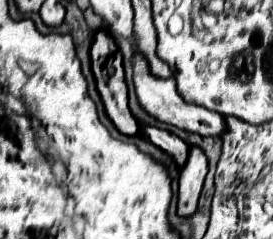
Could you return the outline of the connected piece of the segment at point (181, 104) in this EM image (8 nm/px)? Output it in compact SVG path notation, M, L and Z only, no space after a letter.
M141 54L133 56L133 66L135 66L137 100L139 100L139 106L149 116L153 116L159 122L165 122L165 124L171 124L171 126L177 126L181 130L195 132L195 134L201 134L201 136L221 136L225 132L225 116L223 114L217 114L213 110L205 110L203 106L185 102L181 98L181 94L177 92L175 80L161 80L161 78L155 78L155 76L149 74L149 68L145 66L145 58Z

